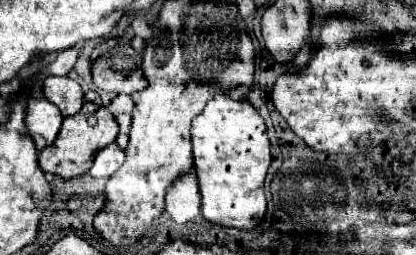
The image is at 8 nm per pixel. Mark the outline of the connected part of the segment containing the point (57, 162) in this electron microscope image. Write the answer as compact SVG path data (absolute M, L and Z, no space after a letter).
M84 103L84 107L76 115L64 117L64 123L62 123L62 129L60 129L56 141L40 151L38 163L40 163L42 171L54 173L62 179L72 179L72 177L84 175L92 167L96 153L100 149L108 147L110 143L114 143L116 135L118 135L118 123L114 121L114 115L110 111L106 111L104 107L98 107L96 103Z

